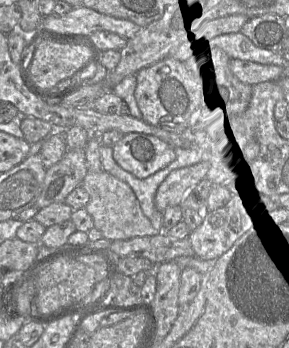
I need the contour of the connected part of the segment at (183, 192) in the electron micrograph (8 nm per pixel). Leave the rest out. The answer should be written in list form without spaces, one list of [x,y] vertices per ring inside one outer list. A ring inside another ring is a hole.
[[[207,162],[173,170],[159,185],[155,194],[155,206],[159,212],[172,206],[180,206],[185,196],[192,191],[210,169]]]

